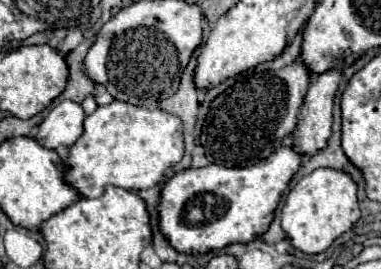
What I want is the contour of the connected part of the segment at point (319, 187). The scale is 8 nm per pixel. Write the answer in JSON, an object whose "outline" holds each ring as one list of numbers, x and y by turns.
{"outline":[[319,167,313,173,297,181,289,191,285,207,281,211,281,225,291,243,305,253,323,253,339,235,349,231,359,219,359,201,357,201,357,183,349,173]]}

